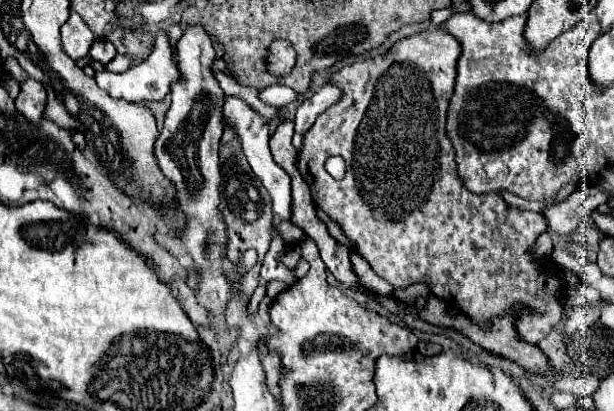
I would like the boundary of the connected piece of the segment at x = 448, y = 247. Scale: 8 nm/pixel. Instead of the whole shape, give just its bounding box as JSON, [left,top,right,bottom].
[296,29,566,345]

